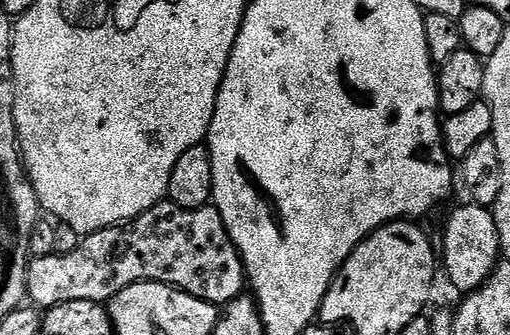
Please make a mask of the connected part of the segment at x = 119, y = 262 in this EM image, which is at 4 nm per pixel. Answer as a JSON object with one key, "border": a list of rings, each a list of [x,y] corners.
{"border":[[[163,201],[124,224],[85,236],[76,249],[72,249],[72,253],[31,258],[26,268],[26,293],[29,302],[39,309],[49,309],[68,301],[109,304],[121,291],[137,283],[166,283],[197,299],[225,305],[243,294],[247,286],[246,267],[214,206],[184,209],[175,203]]]}

